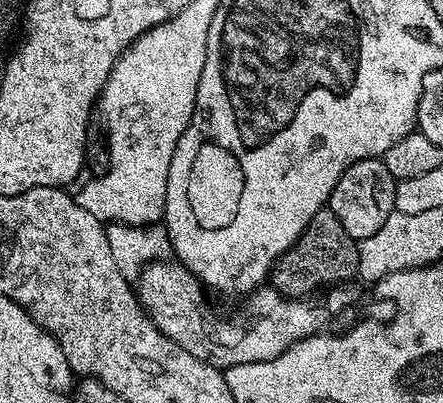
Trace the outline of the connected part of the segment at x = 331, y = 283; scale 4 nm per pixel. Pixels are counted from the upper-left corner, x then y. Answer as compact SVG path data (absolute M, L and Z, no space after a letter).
M325 208L319 210L310 224L306 224L302 236L298 236L296 243L277 260L270 282L286 298L307 298L320 292L316 290L339 287L349 281L347 278L355 279L357 268L357 239L352 238L346 228L342 228L331 208Z

